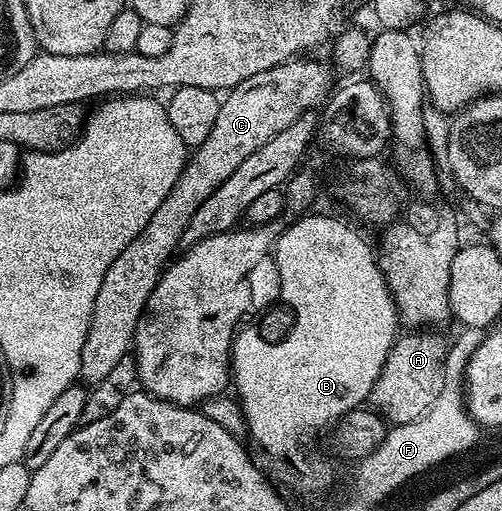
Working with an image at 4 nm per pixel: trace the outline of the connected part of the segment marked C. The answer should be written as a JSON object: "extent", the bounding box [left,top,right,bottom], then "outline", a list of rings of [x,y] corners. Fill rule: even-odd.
{"extent":[80,56,334,383],"outline":[[[298,56],[275,68],[267,68],[267,72],[243,80],[243,84],[234,86],[221,98],[219,116],[215,116],[211,136],[188,155],[175,188],[167,192],[163,204],[155,208],[155,216],[147,220],[139,236],[115,256],[111,268],[107,268],[103,276],[103,284],[99,284],[99,296],[95,296],[95,308],[91,312],[91,324],[81,353],[80,377],[86,378],[86,383],[101,382],[103,376],[130,353],[141,313],[145,311],[161,273],[178,253],[181,237],[191,216],[195,216],[195,208],[199,208],[199,204],[203,204],[203,200],[207,200],[207,196],[211,196],[211,192],[215,192],[215,188],[219,188],[219,184],[223,184],[223,180],[227,180],[227,176],[255,152],[255,148],[263,148],[271,136],[279,136],[291,120],[299,120],[304,110],[312,109],[317,104],[315,102],[320,103],[330,93],[334,82],[328,68],[321,62],[305,60]]]}

